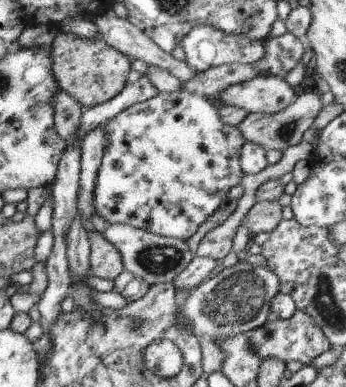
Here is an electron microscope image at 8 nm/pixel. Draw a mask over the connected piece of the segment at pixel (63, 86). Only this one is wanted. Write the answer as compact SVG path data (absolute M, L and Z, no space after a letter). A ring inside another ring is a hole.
M60 30L51 48L53 73L62 95L70 94L84 108L108 102L128 84L130 58L102 38L87 39Z

